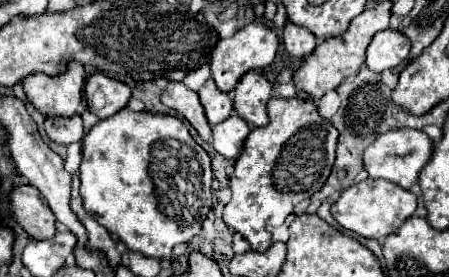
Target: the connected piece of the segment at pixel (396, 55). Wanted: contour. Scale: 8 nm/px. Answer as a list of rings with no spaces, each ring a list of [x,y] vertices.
[[[384,30],[378,32],[368,50],[366,50],[366,64],[374,72],[382,72],[388,68],[396,68],[404,62],[410,54],[410,40],[398,30]]]

